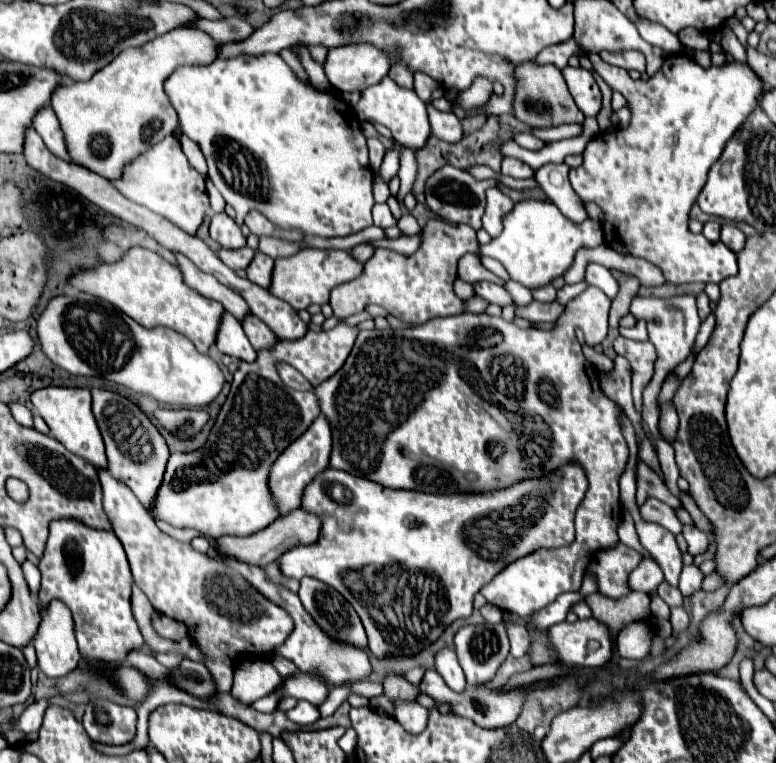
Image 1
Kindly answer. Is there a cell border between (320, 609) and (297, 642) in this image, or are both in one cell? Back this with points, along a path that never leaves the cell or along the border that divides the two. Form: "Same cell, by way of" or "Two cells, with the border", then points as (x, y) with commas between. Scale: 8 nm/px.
Two cells, with the border (298, 593), (305, 610), (327, 636), (330, 636), (336, 643), (343, 643), (361, 650), (367, 650)

